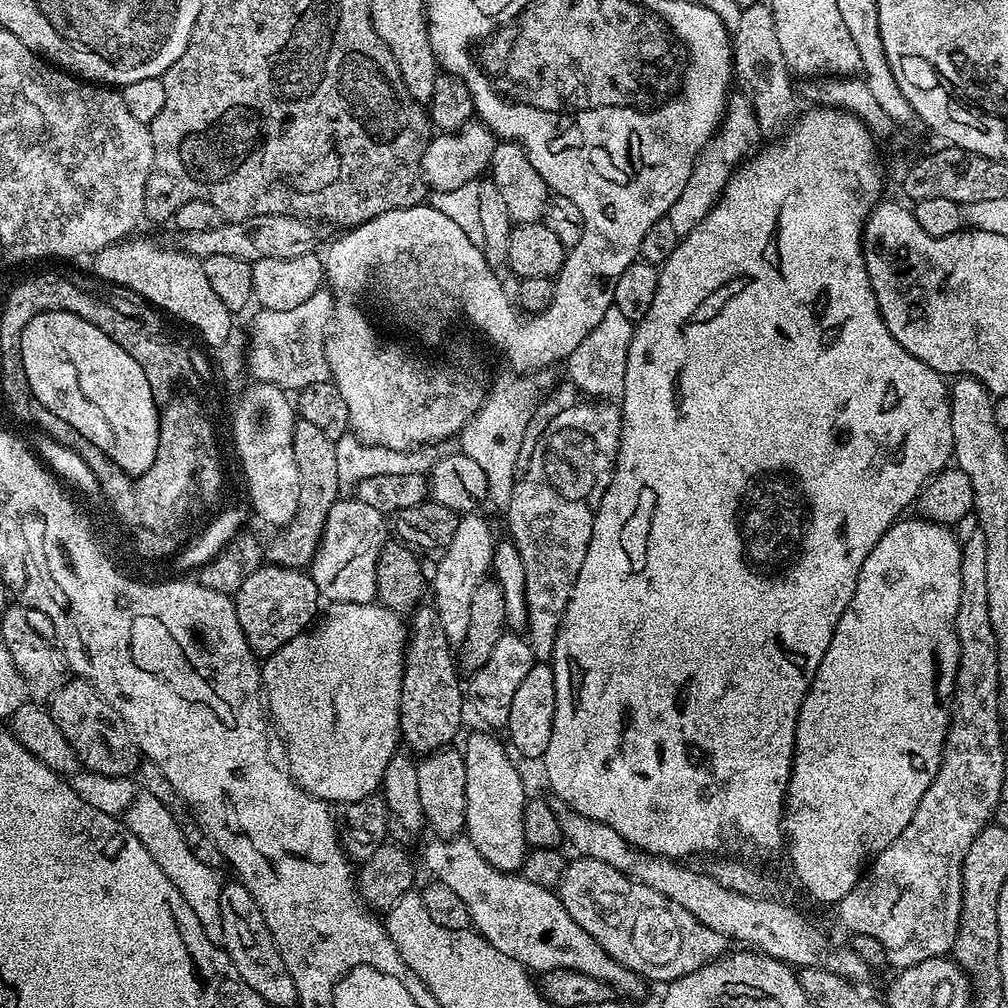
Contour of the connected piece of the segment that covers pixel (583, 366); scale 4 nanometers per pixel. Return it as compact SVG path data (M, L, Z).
M615 306L602 314L602 322L574 346L574 350L568 356L567 379L573 384L577 393L586 395L588 398L620 398L624 394L626 382L626 354L630 350L632 341L632 329L634 322L622 314Z

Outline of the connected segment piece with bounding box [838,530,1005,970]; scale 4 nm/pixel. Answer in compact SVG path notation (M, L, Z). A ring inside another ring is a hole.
M972 530L972 533L968 536L968 540L966 536L962 544L962 598L958 602L956 633L958 634L960 665L958 666L958 674L956 675L956 692L952 696L952 721L946 734L944 753L942 754L942 762L938 766L938 774L934 774L934 782L930 782L930 790L926 790L926 794L922 794L922 802L918 802L918 810L914 810L914 818L910 818L910 823L907 824L906 830L902 830L902 834L898 834L898 838L894 838L894 842L890 842L890 846L886 846L886 850L882 850L874 857L871 863L869 863L864 875L860 877L860 881L854 886L854 890L850 890L850 894L846 894L846 898L842 898L838 905L840 920L849 928L848 932L852 934L870 934L871 937L879 941L885 951L887 963L891 967L894 966L893 969L896 970L909 968L918 962L926 962L926 958L948 956L951 953L954 942L956 941L956 935L958 934L958 926L960 925L960 911L962 910L962 866L966 858L966 850L970 850L970 842L974 842L976 835L983 828L988 827L996 807L998 807L1002 797L1005 795L1004 732L1000 729L1002 717L998 710L998 690L1000 689L1000 679L998 678L998 646L994 642L994 630L990 626L990 609L986 606L986 538L979 530Z

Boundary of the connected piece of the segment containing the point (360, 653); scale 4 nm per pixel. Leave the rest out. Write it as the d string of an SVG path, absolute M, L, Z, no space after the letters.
M376 602L371 604L332 604L328 609L330 609L328 613L326 613L327 611L323 613L323 616L325 615L324 621L322 621L322 616L322 619L315 627L301 632L290 642L286 642L286 646L282 646L278 651L271 653L263 661L262 692L266 697L266 708L271 719L273 716L280 723L281 730L288 735L288 764L286 763L288 775L309 796L316 796L319 800L331 802L333 805L345 806L354 803L356 800L366 798L383 785L386 762L390 762L390 758L398 751L398 745L401 743L400 699L402 698L402 678L404 677L406 624L405 621L403 624L396 617L399 615L393 609L383 607Z

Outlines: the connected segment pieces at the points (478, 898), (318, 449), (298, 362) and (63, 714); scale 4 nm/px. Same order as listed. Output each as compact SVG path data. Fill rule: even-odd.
M467 835L432 838L424 848L424 864L439 883L450 886L450 890L466 902L471 927L494 946L494 950L502 950L506 958L514 958L516 964L536 974L555 968L574 970L606 982L619 995L620 992L624 996L643 994L646 984L642 977L610 958L610 954L566 914L566 906L562 906L553 889L534 886L523 874L509 874L490 866L490 862L474 850Z
M297 419L293 430L293 452L295 465L298 466L298 473L301 475L301 490L299 491L298 508L290 521L283 528L275 533L272 541L266 544L266 560L269 564L277 564L283 568L307 569L320 548L320 540L323 537L323 528L326 526L327 512L333 503L341 499L342 489L338 482L338 450L336 441L326 438L318 426L312 425L302 419Z
M321 290L306 298L306 302L294 306L294 310L260 308L257 311L252 320L252 337L248 336L246 340L246 349L252 354L255 372L264 377L266 383L285 390L299 390L329 379L324 338L330 331L334 315L331 295L331 291Z
M69 678L62 686L62 690L58 690L58 694L52 696L50 711L58 730L62 730L62 734L66 734L66 742L70 742L70 746L74 746L81 765L85 769L102 775L127 777L131 777L139 769L142 763L142 753L139 746L136 745L136 739L133 738L124 719L100 697L98 690L94 690L94 686L89 680Z

